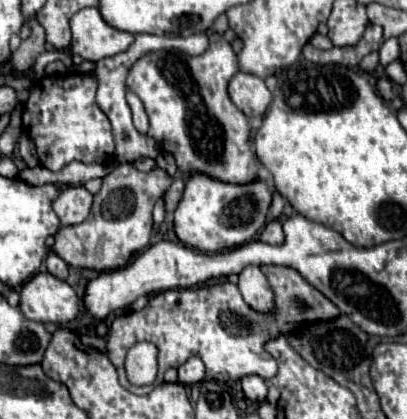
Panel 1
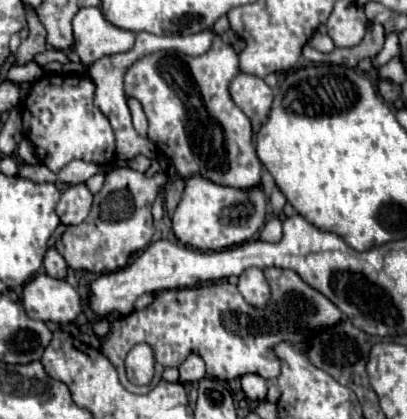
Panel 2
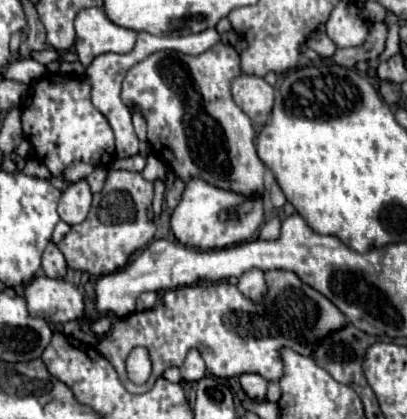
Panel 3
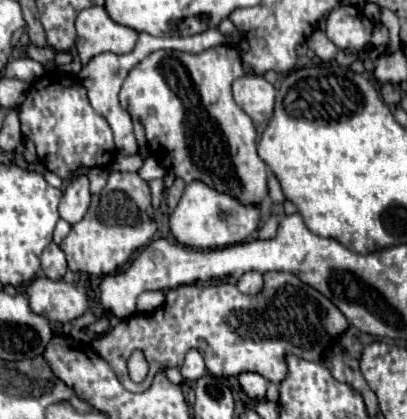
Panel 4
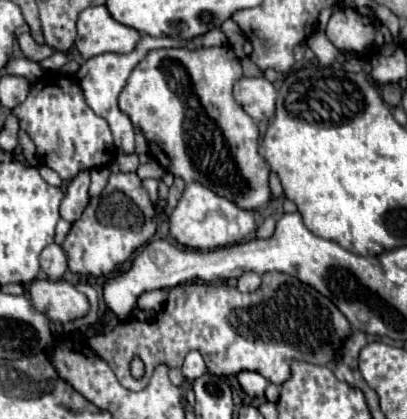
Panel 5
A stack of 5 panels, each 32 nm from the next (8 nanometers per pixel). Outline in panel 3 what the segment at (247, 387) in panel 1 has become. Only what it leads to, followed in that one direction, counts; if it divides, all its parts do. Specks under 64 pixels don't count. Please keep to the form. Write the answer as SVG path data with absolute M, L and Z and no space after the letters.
M242 374L240 384L242 384L242 390L248 394L248 398L252 398L256 402L266 400L268 382L260 374Z

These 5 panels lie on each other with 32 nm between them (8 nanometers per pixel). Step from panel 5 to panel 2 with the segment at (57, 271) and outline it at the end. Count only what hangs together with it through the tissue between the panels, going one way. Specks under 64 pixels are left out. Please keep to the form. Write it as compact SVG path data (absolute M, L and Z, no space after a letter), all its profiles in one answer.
M48 248L46 256L44 256L44 270L46 270L46 274L50 274L52 278L66 278L68 266L66 266L64 258L62 258L54 248Z

